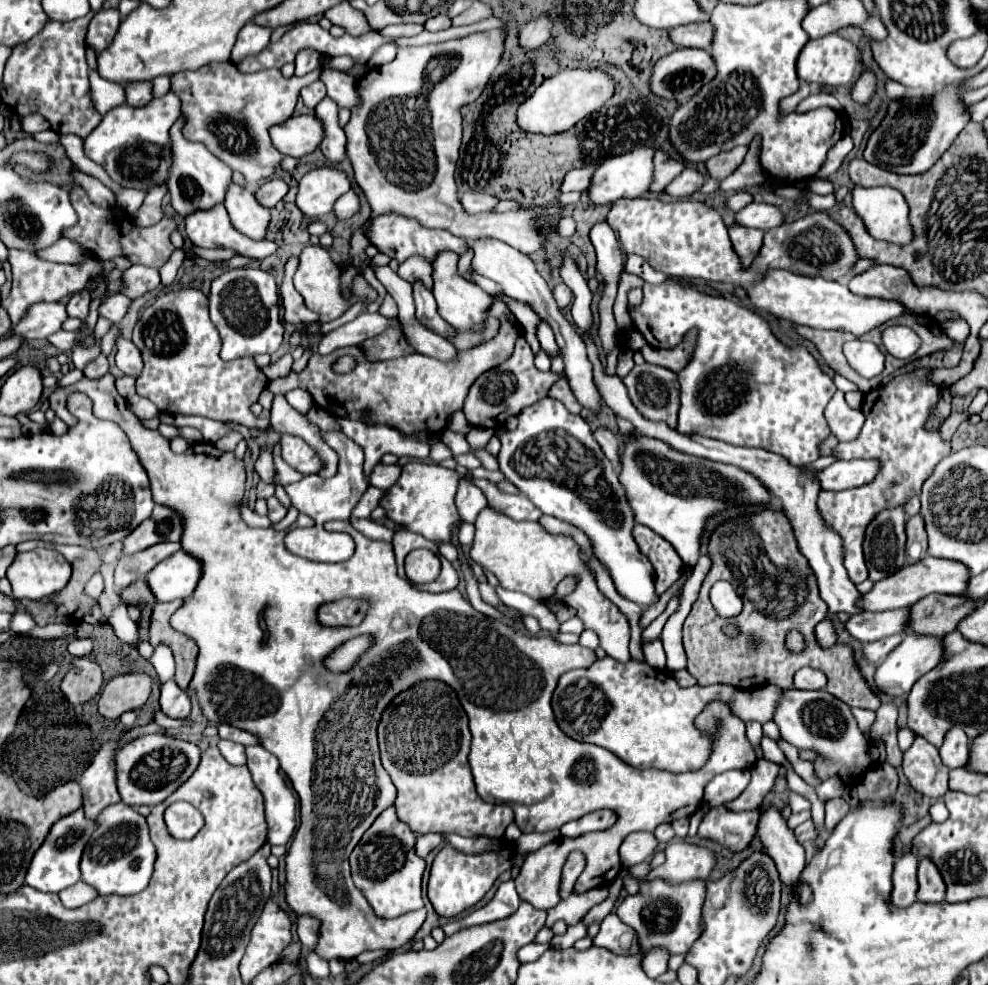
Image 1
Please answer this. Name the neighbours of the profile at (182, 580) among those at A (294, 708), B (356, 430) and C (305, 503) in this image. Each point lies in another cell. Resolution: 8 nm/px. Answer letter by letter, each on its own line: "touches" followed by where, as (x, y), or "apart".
A: touches (199, 570)
B: apart
C: apart

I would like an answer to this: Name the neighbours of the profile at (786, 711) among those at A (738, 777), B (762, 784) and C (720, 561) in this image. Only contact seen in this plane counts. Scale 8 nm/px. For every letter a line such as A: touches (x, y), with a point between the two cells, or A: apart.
A: apart
B: apart
C: touches (838, 698)

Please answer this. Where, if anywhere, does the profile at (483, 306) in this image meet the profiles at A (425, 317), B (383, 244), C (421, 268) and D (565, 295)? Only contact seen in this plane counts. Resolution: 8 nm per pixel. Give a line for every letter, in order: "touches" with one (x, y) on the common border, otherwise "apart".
A: touches (439, 313)
B: touches (441, 254)
C: touches (432, 277)
D: apart

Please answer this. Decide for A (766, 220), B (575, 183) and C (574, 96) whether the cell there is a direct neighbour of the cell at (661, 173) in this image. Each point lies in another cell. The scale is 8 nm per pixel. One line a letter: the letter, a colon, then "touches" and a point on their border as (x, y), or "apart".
A: apart
B: apart
C: apart

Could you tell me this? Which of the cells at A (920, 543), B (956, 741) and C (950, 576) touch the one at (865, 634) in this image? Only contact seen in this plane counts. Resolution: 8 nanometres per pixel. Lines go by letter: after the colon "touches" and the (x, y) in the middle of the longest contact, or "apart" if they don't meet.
A: apart
B: apart
C: touches (885, 609)

